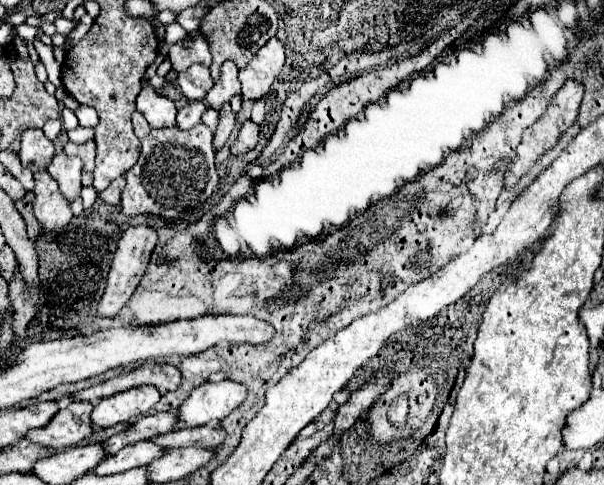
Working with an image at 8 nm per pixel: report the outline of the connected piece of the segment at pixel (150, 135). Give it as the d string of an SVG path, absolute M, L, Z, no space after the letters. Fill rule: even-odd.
M133 113L133 129L141 141L139 161L125 173L127 185L121 193L121 207L127 217L135 215L159 215L177 217L187 209L203 205L219 183L215 169L215 149L211 145L213 131L203 123L181 131L179 127L151 129L145 117Z

